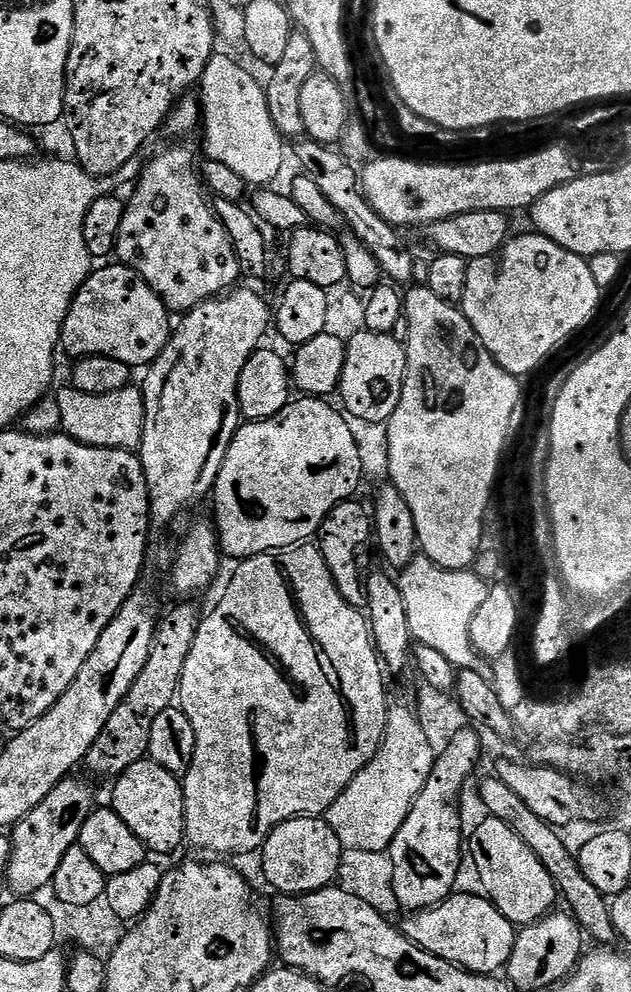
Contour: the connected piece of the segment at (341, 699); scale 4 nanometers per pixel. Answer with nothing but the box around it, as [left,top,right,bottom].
[178,542,390,856]

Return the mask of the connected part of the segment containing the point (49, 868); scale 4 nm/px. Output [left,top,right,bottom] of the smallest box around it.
[6,778,98,897]

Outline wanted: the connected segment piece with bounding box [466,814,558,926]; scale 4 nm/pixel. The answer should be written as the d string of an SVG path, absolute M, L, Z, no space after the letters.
M485 815L485 820L470 832L470 839L466 848L472 851L472 860L476 863L476 872L480 875L483 895L491 900L495 906L514 925L531 924L534 920L541 920L543 916L553 911L557 886L546 870L546 866L539 861L537 854L526 846L522 838L511 829L506 822L498 818Z

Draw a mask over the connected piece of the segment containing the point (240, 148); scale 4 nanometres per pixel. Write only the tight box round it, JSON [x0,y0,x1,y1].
[198,53,284,186]

